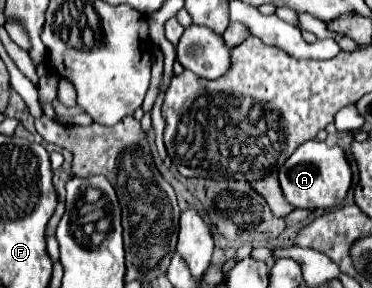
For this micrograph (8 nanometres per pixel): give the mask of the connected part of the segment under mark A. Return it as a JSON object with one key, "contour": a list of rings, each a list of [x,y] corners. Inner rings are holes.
{"contour":[[[311,140],[311,142],[301,144],[291,154],[287,164],[283,164],[283,168],[279,170],[279,180],[281,180],[285,198],[291,200],[295,208],[327,210],[343,202],[343,198],[347,196],[351,188],[353,174],[351,174],[351,166],[345,156],[345,150],[341,146],[327,146],[325,142]]]}

